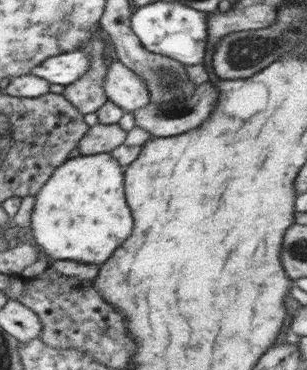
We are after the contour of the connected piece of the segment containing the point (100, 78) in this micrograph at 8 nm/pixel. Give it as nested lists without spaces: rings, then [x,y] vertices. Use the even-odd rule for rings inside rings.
[[[93,33],[93,39],[80,49],[91,55],[91,70],[72,85],[65,86],[63,93],[86,116],[97,112],[110,100],[105,88],[109,71],[104,61],[104,47],[104,39]]]

